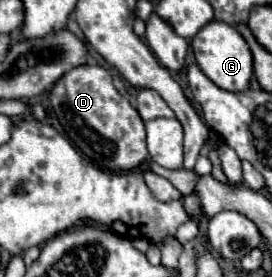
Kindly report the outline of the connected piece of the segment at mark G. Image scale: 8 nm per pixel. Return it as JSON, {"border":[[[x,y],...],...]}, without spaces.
{"border":[[[212,21],[200,29],[200,33],[192,39],[192,49],[196,55],[198,67],[220,87],[226,91],[244,91],[250,87],[252,79],[252,51],[244,37],[232,25],[224,25],[222,21]]]}

